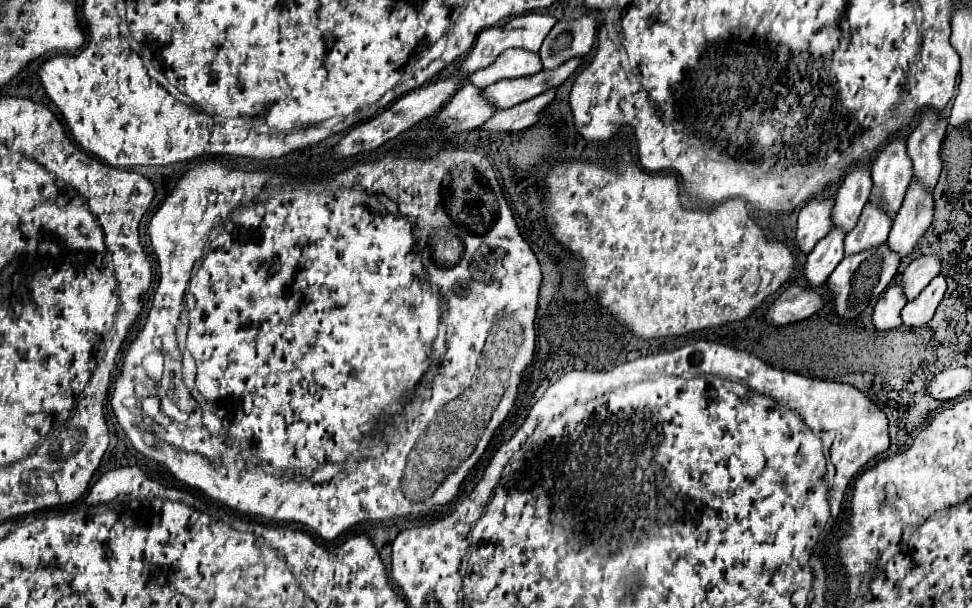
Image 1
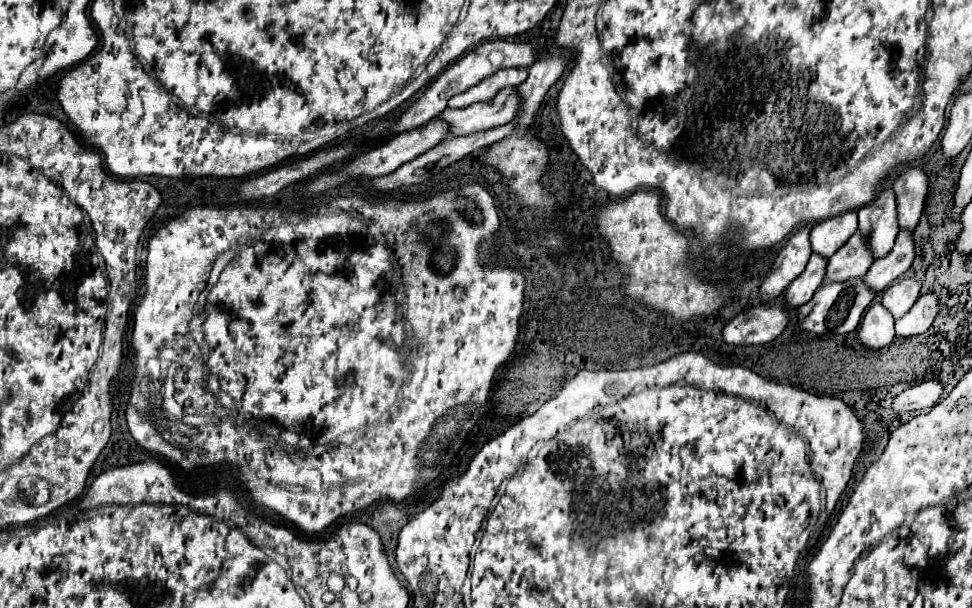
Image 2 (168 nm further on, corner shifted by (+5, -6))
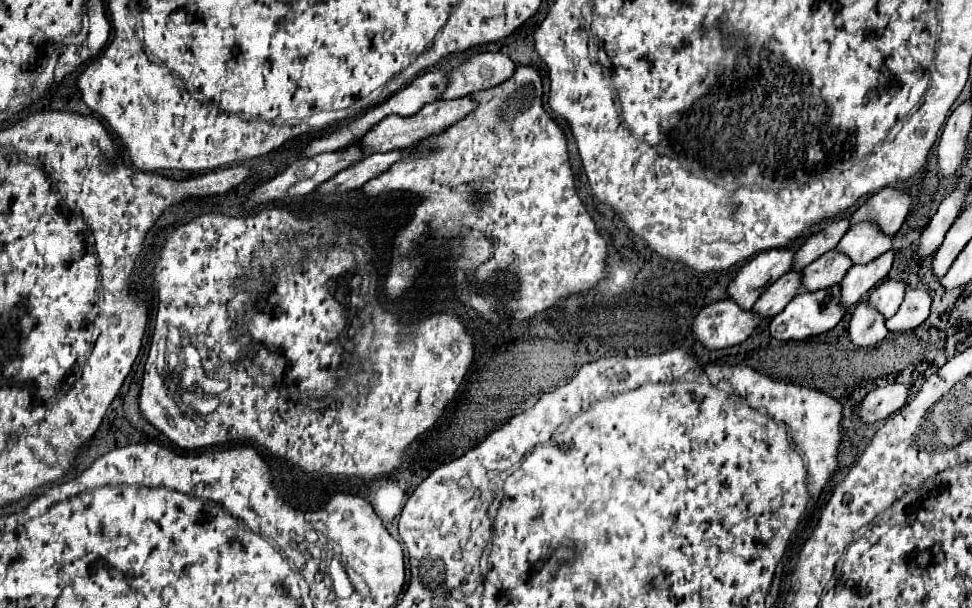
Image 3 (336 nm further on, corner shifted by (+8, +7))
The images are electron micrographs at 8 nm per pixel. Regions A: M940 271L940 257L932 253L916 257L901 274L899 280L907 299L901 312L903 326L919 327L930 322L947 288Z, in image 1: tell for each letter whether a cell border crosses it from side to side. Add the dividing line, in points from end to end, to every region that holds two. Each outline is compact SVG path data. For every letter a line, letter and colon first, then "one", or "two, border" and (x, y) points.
A: two, border (939, 274), (915, 297), (907, 301)

